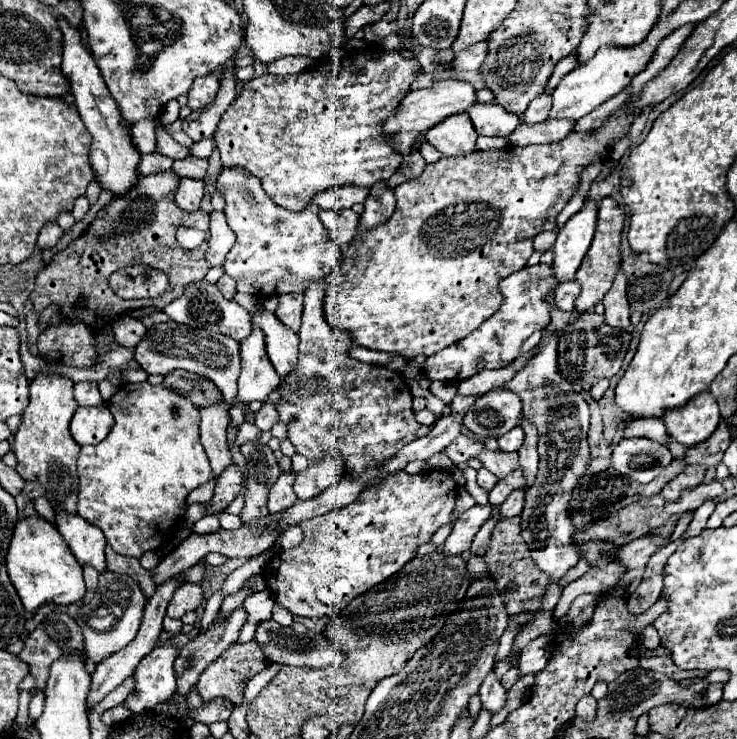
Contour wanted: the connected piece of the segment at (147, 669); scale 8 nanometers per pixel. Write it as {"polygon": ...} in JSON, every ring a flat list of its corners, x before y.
{"polygon":[[158,646,158,648,154,648,154,652,146,654,140,660,138,668,134,670,134,690,122,702,132,714,152,712,158,702,168,700,176,692,176,676,174,676,174,658,176,658,176,654,178,652,172,646]]}

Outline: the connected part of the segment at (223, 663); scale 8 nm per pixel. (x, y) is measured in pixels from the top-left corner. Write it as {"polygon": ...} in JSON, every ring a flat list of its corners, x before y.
{"polygon":[[256,640,240,644,234,642,222,656,218,656,200,676,196,690,200,692,204,702,210,702,218,696,230,698,234,704,242,702,242,688,238,686,244,672,250,676,262,672,268,666,262,650,258,648]]}

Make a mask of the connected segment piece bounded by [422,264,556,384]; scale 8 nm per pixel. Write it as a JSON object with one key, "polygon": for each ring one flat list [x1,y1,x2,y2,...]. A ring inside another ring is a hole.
{"polygon":[[546,264,526,266,506,276,504,280,500,280,498,290,504,298,502,306,484,324,480,324,470,336,428,356,422,366,424,376,428,380,448,380,458,384,484,368,508,366,514,358,518,358,518,350,522,342,550,322,550,306,546,302,546,294,552,292,554,288,556,284,552,276,552,266,546,266]]}

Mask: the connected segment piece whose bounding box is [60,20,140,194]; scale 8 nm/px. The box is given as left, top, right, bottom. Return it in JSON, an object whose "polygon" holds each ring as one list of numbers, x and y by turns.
{"polygon":[[66,20,60,22,60,30,64,34,62,74,66,74,72,84,76,108,92,136,90,166,94,170,94,176,102,184,102,188,112,190,114,194,126,194,136,184,136,178,138,178,136,166,138,166,140,154,132,146,130,132,126,132,126,128,118,128,118,108,114,108,114,98,110,96,92,54,88,50,84,50,84,46,80,42,80,30,72,28]]}

